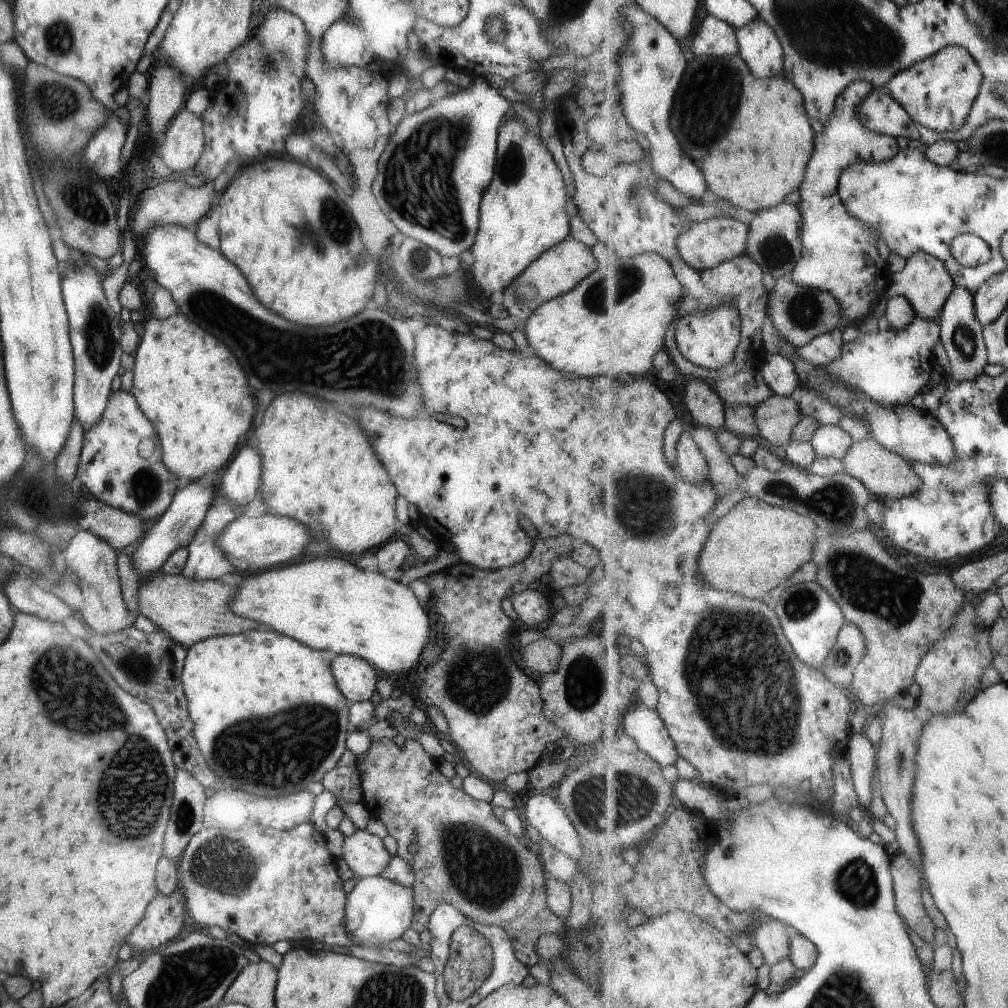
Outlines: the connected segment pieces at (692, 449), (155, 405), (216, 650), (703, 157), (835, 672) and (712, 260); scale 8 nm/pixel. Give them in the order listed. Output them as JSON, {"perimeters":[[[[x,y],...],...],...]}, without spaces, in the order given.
{"perimeters":[[[[684,432],[680,436],[677,445],[676,466],[680,473],[692,483],[709,481],[709,463],[689,432]]],[[[179,312],[173,313],[167,318],[160,319],[151,316],[146,316],[143,323],[143,334],[135,347],[133,352],[134,363],[132,366],[132,386],[128,390],[136,400],[141,412],[153,423],[154,429],[160,438],[160,446],[162,448],[163,464],[174,474],[181,482],[190,482],[193,479],[201,477],[213,478],[213,470],[219,469],[226,460],[233,454],[233,450],[237,448],[239,436],[245,434],[251,426],[251,418],[253,417],[253,410],[255,410],[255,400],[253,398],[252,390],[248,386],[248,382],[242,368],[239,368],[239,363],[235,360],[235,356],[231,354],[231,350],[221,344],[219,340],[215,340],[211,333],[203,330],[194,322],[191,322],[184,314]]],[[[269,630],[245,631],[236,635],[219,635],[209,637],[196,642],[186,648],[184,665],[180,674],[182,691],[187,701],[189,718],[193,723],[193,736],[197,740],[197,746],[211,768],[211,772],[223,780],[223,784],[231,790],[243,790],[253,792],[255,796],[277,796],[282,797],[305,790],[307,784],[319,782],[323,775],[336,765],[345,748],[345,738],[350,732],[348,722],[348,706],[357,701],[376,699],[375,682],[380,678],[371,665],[362,658],[351,655],[337,655],[331,652],[309,649],[308,646],[300,644],[296,640],[275,634]]],[[[741,54],[711,58],[697,56],[689,62],[687,74],[677,90],[670,127],[681,140],[686,153],[691,154],[690,157],[703,171],[709,190],[735,207],[756,213],[785,202],[785,198],[799,190],[806,180],[817,137],[805,106],[803,93],[791,79],[783,75],[759,78]]],[[[847,620],[821,671],[840,687],[851,685],[855,671],[866,654],[867,643],[862,630]]],[[[716,217],[700,223],[691,223],[678,238],[678,249],[682,257],[696,269],[712,269],[722,262],[745,254],[749,238],[750,225],[733,217]]]]}

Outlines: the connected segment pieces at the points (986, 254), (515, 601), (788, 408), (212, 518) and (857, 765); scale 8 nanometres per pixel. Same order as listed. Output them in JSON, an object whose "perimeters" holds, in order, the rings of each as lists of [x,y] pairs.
{"perimeters":[[[[969,233],[955,238],[951,252],[964,267],[980,267],[989,264],[992,259],[992,253],[988,251],[986,242]]],[[[534,589],[513,593],[510,603],[519,622],[534,629],[540,629],[551,616],[549,601],[542,592]]],[[[774,394],[755,408],[759,436],[785,449],[793,440],[794,428],[803,417],[799,403],[793,397]]],[[[219,492],[218,497],[211,502],[205,518],[196,528],[190,538],[189,544],[186,546],[188,555],[179,575],[183,575],[185,578],[196,581],[215,581],[219,576],[226,572],[235,573],[236,568],[218,547],[216,541],[218,540],[218,533],[221,533],[228,523],[235,520],[241,514],[243,514],[243,507],[241,505],[236,505],[233,501],[230,501],[225,495],[221,495],[221,492]]],[[[863,732],[854,733],[848,744],[848,752],[854,790],[861,808],[866,811],[871,808],[871,780],[875,768],[877,769],[877,746],[871,744]]]]}

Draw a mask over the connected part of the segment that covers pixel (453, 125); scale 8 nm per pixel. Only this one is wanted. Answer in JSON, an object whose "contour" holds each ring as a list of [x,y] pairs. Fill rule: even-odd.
{"contour":[[[472,77],[471,82],[465,89],[455,90],[454,93],[446,95],[438,101],[433,101],[427,108],[421,111],[415,111],[411,115],[405,114],[395,124],[395,130],[387,139],[387,144],[383,147],[381,154],[376,160],[375,178],[373,178],[373,186],[371,190],[375,197],[376,204],[381,208],[381,212],[393,222],[393,226],[407,237],[415,238],[419,242],[431,247],[440,256],[457,256],[467,250],[473,244],[474,236],[478,229],[478,204],[480,203],[481,195],[491,182],[491,177],[494,173],[496,159],[496,136],[499,130],[499,125],[502,122],[501,118],[506,112],[510,112],[510,102],[499,93],[499,90],[489,86],[484,77]]]}

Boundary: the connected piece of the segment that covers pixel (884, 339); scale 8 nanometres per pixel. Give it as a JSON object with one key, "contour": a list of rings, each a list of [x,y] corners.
{"contour":[[[917,315],[906,329],[890,328],[886,331],[877,331],[871,334],[859,334],[853,341],[844,343],[841,356],[827,365],[824,369],[832,376],[839,377],[844,385],[854,386],[866,392],[880,405],[898,405],[914,401],[920,390],[929,390],[933,385],[931,378],[935,378],[935,370],[939,370],[939,354],[933,348],[942,340],[942,326],[938,320],[932,321]]]}

